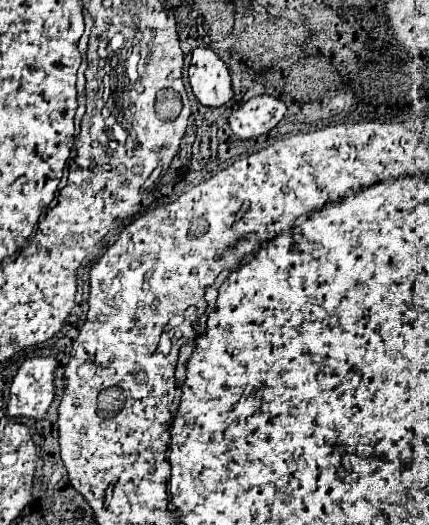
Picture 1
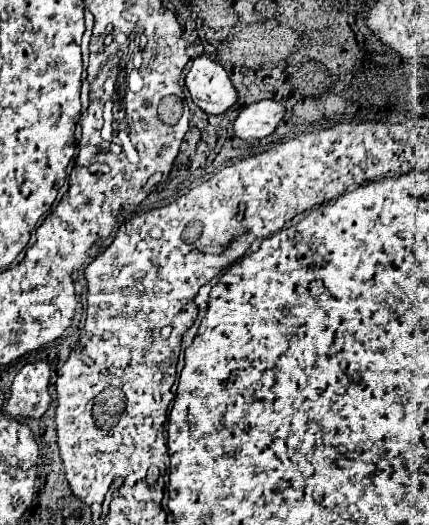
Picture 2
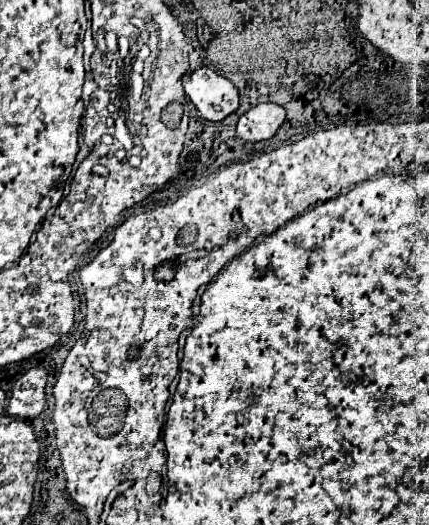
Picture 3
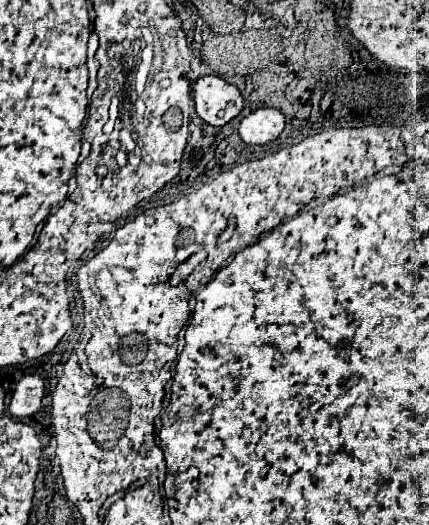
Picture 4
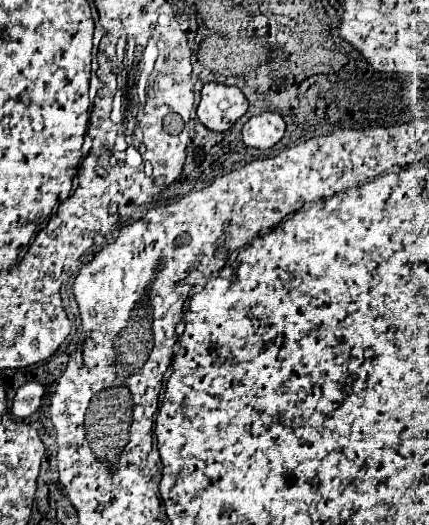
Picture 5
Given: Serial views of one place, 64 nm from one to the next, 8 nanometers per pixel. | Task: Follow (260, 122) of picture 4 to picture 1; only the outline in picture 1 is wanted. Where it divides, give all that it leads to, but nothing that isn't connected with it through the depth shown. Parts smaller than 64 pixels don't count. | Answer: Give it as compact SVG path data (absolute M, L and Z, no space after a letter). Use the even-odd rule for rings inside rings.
M258 96L236 108L228 122L238 138L248 140L268 134L284 118L284 114L284 102L274 96Z

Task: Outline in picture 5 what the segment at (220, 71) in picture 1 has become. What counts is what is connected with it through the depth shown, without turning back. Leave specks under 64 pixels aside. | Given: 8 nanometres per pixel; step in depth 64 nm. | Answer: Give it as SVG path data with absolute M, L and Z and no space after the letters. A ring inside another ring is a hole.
M206 84L198 104L200 122L212 132L230 130L248 110L248 100L236 86Z

